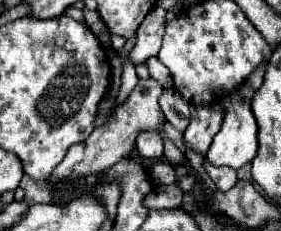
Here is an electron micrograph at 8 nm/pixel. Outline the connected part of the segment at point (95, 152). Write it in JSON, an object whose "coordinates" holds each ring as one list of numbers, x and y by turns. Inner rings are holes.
{"coordinates":[[138,80,136,88,130,92,130,96,118,104,112,112,112,116,108,118,108,122,100,128,94,128,94,132,88,136,88,140,84,144,74,144,68,154,64,156,64,160,54,168,50,182,54,180,66,180,66,178,78,178,78,176,88,176,88,174,100,174,108,168,112,168,114,164,118,164,120,160,128,158,134,150,134,142,136,136,144,130,154,130,160,132,166,124,166,116,160,108,160,96,164,94,164,86,154,80]]}

